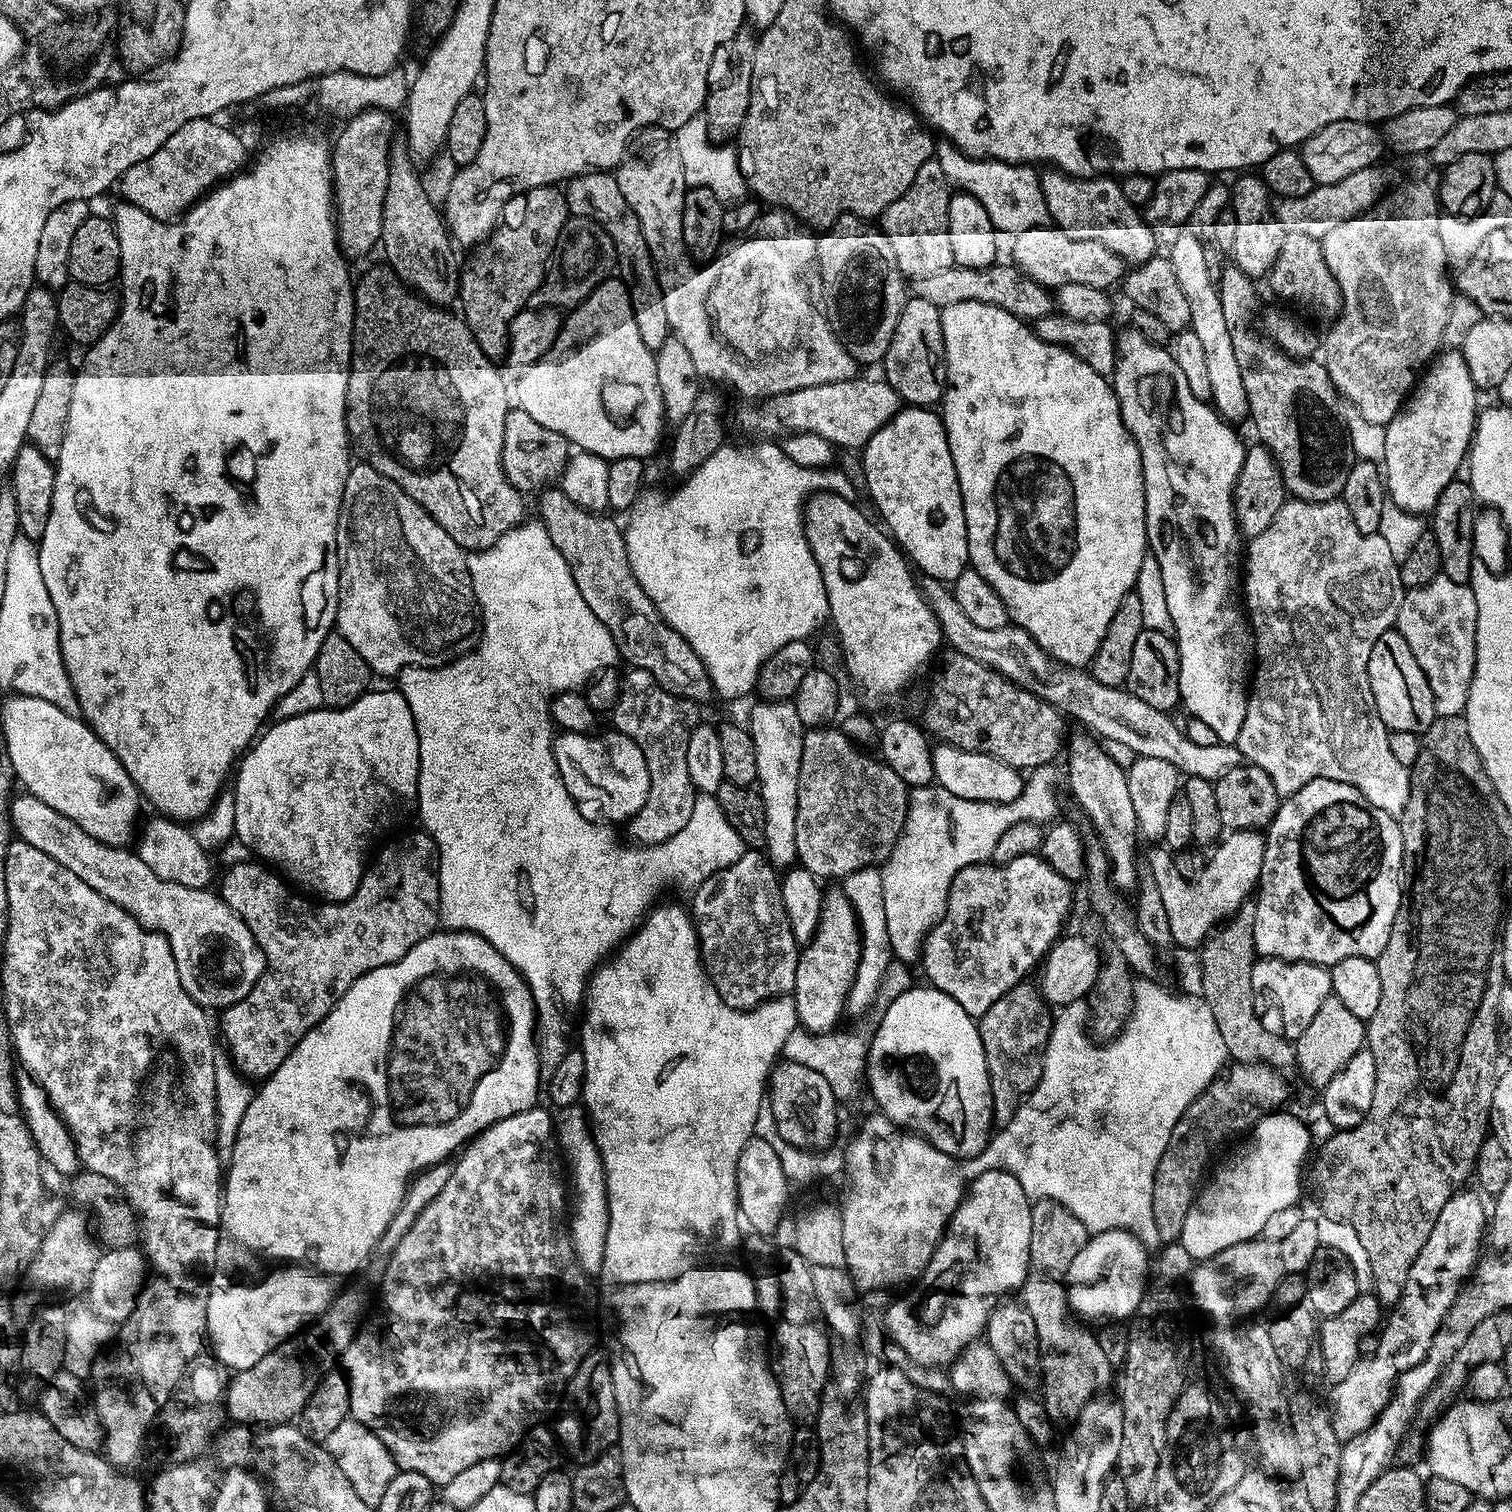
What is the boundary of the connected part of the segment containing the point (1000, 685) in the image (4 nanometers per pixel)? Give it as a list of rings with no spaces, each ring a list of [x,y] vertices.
[[[952,652],[949,655],[949,660],[945,662],[940,668],[940,673],[932,680],[932,689],[928,692],[928,709],[924,712],[924,720],[922,719],[922,724],[925,729],[937,741],[943,742],[945,744],[953,744],[955,748],[960,748],[964,752],[977,752],[978,754],[986,754],[990,758],[994,758],[998,762],[1002,762],[1006,766],[1017,770],[1029,770],[1036,766],[1042,766],[1043,763],[1050,763],[1055,761],[1062,752],[1062,749],[1066,744],[1066,736],[1064,740],[1064,720],[1059,716],[1057,705],[1048,704],[1042,698],[1038,698],[1034,693],[1027,692],[1025,688],[1018,687],[1014,682],[1010,682],[1002,674],[998,674],[994,670],[990,670],[990,666],[982,666],[982,662],[974,662],[974,658],[966,658],[966,654],[961,652]]]

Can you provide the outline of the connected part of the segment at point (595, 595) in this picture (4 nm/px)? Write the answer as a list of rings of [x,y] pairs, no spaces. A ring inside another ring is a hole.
[[[553,486],[539,493],[538,500],[540,500],[539,523],[543,524],[544,529],[550,534],[550,542],[558,546],[562,558],[566,558],[570,566],[570,574],[574,574],[574,586],[578,586],[578,594],[586,598],[586,606],[594,610],[594,618],[598,618],[598,622],[602,622],[610,630],[616,642],[619,659],[625,660],[625,665],[646,670],[663,688],[668,689],[675,696],[681,696],[683,700],[704,702],[704,700],[713,699],[712,679],[708,677],[702,658],[694,654],[690,642],[686,642],[686,638],[682,638],[678,630],[671,628],[661,618],[659,610],[646,594],[646,590],[642,590],[638,578],[634,578],[626,554],[626,542],[621,525],[616,525],[611,520],[613,519],[611,515],[590,512],[587,508],[570,502],[570,498],[566,498],[566,494],[559,486]]]

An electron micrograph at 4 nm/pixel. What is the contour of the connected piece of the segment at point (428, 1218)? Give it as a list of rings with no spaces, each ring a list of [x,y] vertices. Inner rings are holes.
[[[533,1106],[522,1110],[518,1114],[510,1114],[510,1118],[502,1118],[502,1122],[494,1122],[463,1149],[463,1152],[465,1151],[464,1157],[452,1164],[450,1182],[446,1182],[446,1186],[442,1186],[442,1191],[438,1193],[438,1198],[434,1198],[434,1202],[430,1202],[430,1206],[426,1206],[426,1210],[422,1210],[422,1214],[418,1214],[418,1219],[414,1222],[414,1226],[410,1226],[406,1238],[402,1238],[402,1242],[398,1242],[396,1249],[387,1256],[388,1265],[384,1267],[384,1275],[379,1277],[378,1280],[378,1284],[380,1284],[380,1313],[373,1320],[371,1317],[361,1327],[360,1331],[356,1333],[356,1336],[350,1342],[350,1346],[344,1351],[342,1357],[342,1371],[344,1377],[348,1379],[348,1385],[350,1386],[351,1419],[362,1422],[362,1426],[374,1430],[374,1434],[378,1434],[378,1438],[382,1438],[386,1450],[390,1450],[390,1454],[394,1458],[397,1469],[405,1472],[426,1474],[426,1478],[430,1478],[430,1482],[434,1486],[443,1486],[450,1482],[453,1477],[457,1477],[462,1470],[469,1469],[474,1463],[482,1462],[483,1459],[497,1459],[511,1452],[528,1435],[531,1429],[537,1427],[543,1421],[540,1419],[555,1404],[557,1407],[561,1403],[572,1376],[578,1370],[578,1366],[584,1360],[584,1357],[593,1351],[594,1348],[594,1344],[592,1344],[592,1284],[588,1281],[591,1279],[589,1273],[582,1270],[582,1266],[574,1254],[572,1234],[569,1221],[566,1219],[566,1212],[564,1216],[564,1184],[566,1188],[566,1176],[565,1173],[564,1176],[560,1173],[560,1164],[562,1168],[562,1152],[558,1147],[554,1116],[551,1116],[553,1113],[547,1107],[544,1107],[545,1109],[540,1107]]]

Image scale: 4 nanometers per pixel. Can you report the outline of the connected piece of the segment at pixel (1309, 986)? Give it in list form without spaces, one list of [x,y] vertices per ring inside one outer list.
[[[1260,958],[1252,968],[1252,990],[1262,1004],[1264,999],[1265,1006],[1276,1011],[1276,1016],[1280,1019],[1279,1031],[1284,1039],[1295,1042],[1302,1030],[1310,1026],[1314,1014],[1322,1010],[1322,1002],[1333,995],[1331,971],[1322,964]]]

